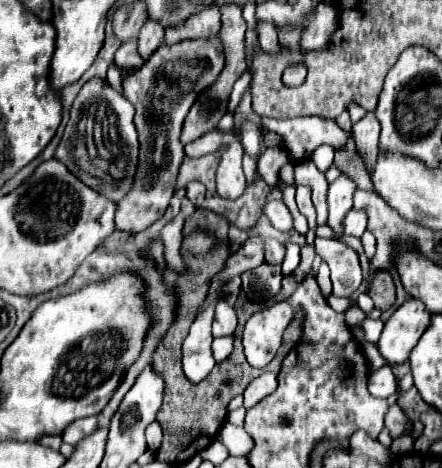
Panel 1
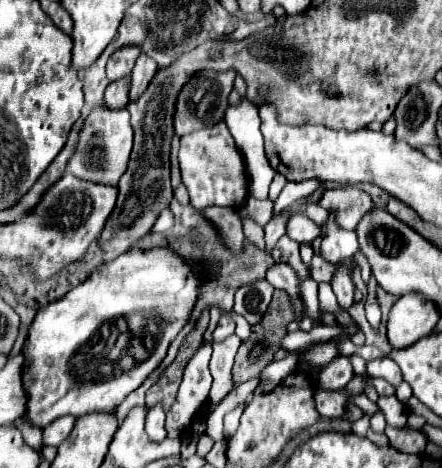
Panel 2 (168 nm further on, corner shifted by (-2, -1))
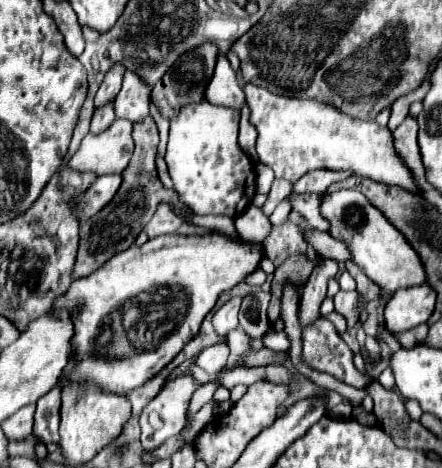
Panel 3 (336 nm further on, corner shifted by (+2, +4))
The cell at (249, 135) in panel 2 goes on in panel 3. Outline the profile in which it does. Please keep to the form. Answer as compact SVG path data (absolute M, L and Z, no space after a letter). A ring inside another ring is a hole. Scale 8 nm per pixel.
M219 52L217 66L213 70L213 78L209 80L209 86L205 86L205 100L213 102L213 98L219 98L221 100L219 104L237 108L237 110L241 110L241 106L245 102L245 94L243 94L241 86L237 84L235 70L231 68L231 64L223 52Z

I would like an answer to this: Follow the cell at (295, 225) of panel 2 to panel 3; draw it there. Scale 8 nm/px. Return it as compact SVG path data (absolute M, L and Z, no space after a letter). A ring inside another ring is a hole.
M313 228L305 230L305 240L323 256L323 258L333 258L339 264L347 264L351 262L351 254L349 248L345 246L345 242L331 238L327 232L319 232Z

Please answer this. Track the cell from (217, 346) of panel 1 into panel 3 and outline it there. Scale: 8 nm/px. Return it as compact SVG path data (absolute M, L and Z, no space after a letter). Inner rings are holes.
M215 344L215 346L209 346L207 350L203 350L197 356L195 364L199 368L203 368L205 372L209 372L209 374L217 374L217 372L221 372L225 368L227 358L229 358L227 344Z

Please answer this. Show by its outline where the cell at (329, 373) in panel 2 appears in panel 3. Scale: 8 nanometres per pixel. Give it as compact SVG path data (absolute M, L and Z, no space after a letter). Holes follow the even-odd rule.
M315 320L303 330L303 358L309 368L327 372L349 386L367 388L373 382L373 376L355 368L353 352L329 320Z

